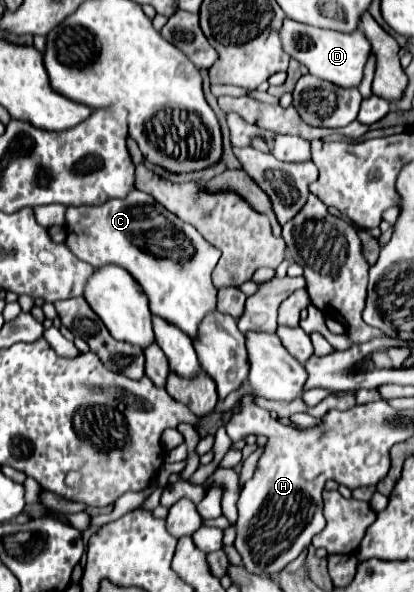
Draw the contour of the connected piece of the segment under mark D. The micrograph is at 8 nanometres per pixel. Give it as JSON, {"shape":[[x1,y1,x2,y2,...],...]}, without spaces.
{"shape":[[287,18,281,28,281,40,283,40,285,52,291,58,299,60,303,66,307,66,309,74,313,74,321,80,327,80,335,86,359,88,359,84,363,80,363,68,371,56,371,44,361,30,355,30,351,34,341,34,341,32,333,32,333,30,313,28,313,26]]}

